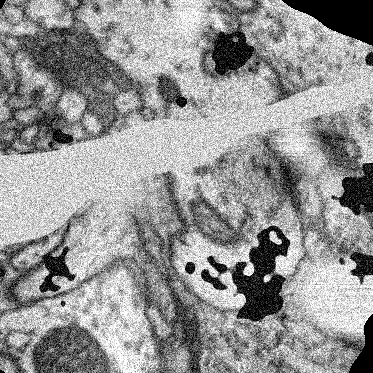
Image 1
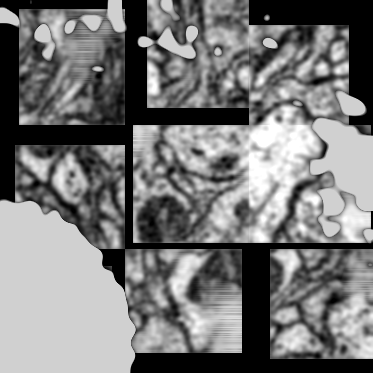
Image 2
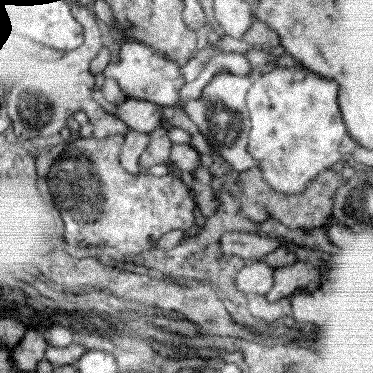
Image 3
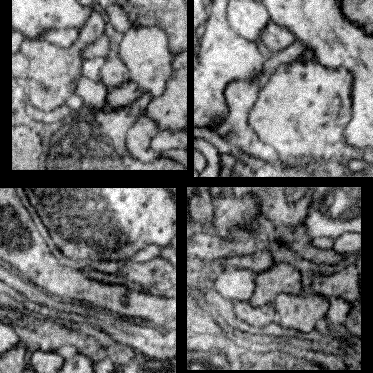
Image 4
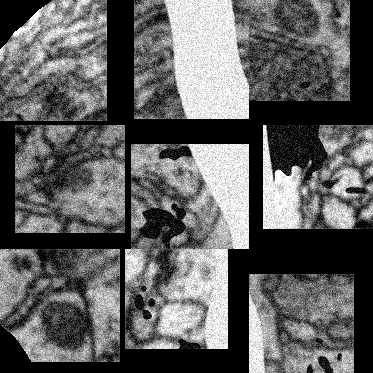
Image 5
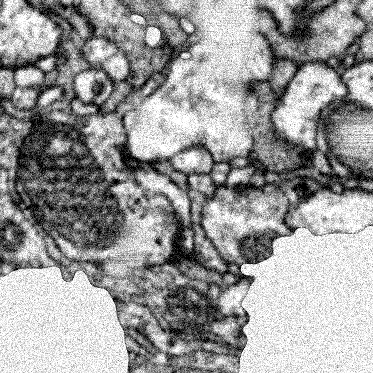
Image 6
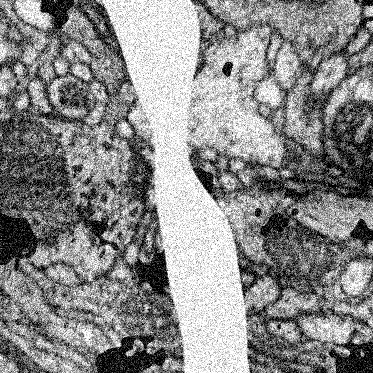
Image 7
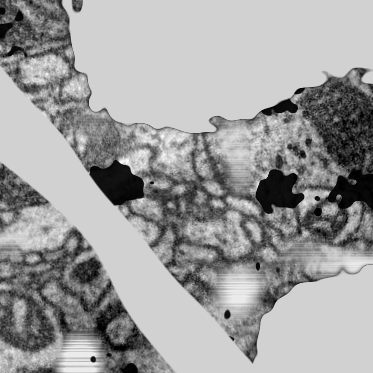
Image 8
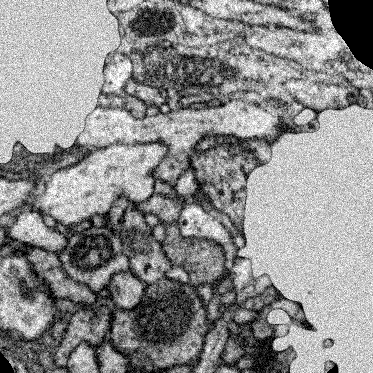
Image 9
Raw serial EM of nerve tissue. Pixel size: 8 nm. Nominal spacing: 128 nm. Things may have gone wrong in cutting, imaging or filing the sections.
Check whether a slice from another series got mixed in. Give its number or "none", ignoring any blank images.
1

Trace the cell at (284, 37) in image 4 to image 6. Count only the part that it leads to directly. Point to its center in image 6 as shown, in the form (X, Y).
(283, 72)

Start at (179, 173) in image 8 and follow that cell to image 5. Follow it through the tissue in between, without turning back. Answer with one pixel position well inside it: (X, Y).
(97, 191)

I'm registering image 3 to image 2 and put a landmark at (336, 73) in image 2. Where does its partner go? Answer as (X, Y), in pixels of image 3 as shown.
(99, 86)

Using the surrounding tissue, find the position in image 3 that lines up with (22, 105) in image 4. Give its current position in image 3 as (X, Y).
(11, 122)

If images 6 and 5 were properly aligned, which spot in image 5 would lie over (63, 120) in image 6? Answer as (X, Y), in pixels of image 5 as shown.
(354, 135)

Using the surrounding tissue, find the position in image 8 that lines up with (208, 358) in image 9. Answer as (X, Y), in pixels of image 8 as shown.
(241, 338)

